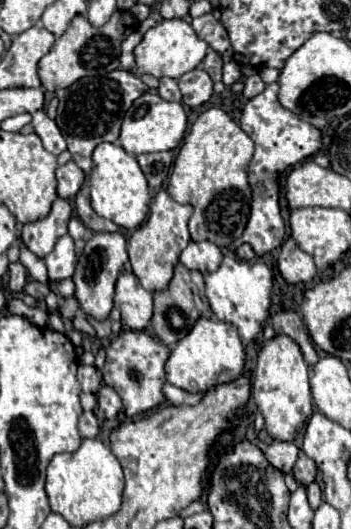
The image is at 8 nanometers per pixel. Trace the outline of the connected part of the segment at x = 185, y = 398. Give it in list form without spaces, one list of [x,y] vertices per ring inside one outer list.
[[[165,383],[163,387],[163,393],[165,393],[165,399],[171,403],[171,405],[197,405],[201,401],[201,393],[193,395],[193,393],[187,393],[171,383]]]

